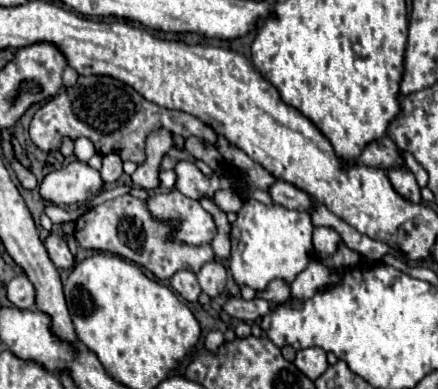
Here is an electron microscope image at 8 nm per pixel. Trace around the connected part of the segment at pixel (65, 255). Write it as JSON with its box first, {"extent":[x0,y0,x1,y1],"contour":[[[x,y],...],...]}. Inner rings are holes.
{"extent":[44,234,74,268],"contour":[[[50,234],[46,240],[44,240],[44,246],[48,250],[48,256],[50,260],[54,262],[56,268],[70,268],[74,264],[74,256],[68,248],[68,244],[64,242],[62,236],[58,234]]]}

